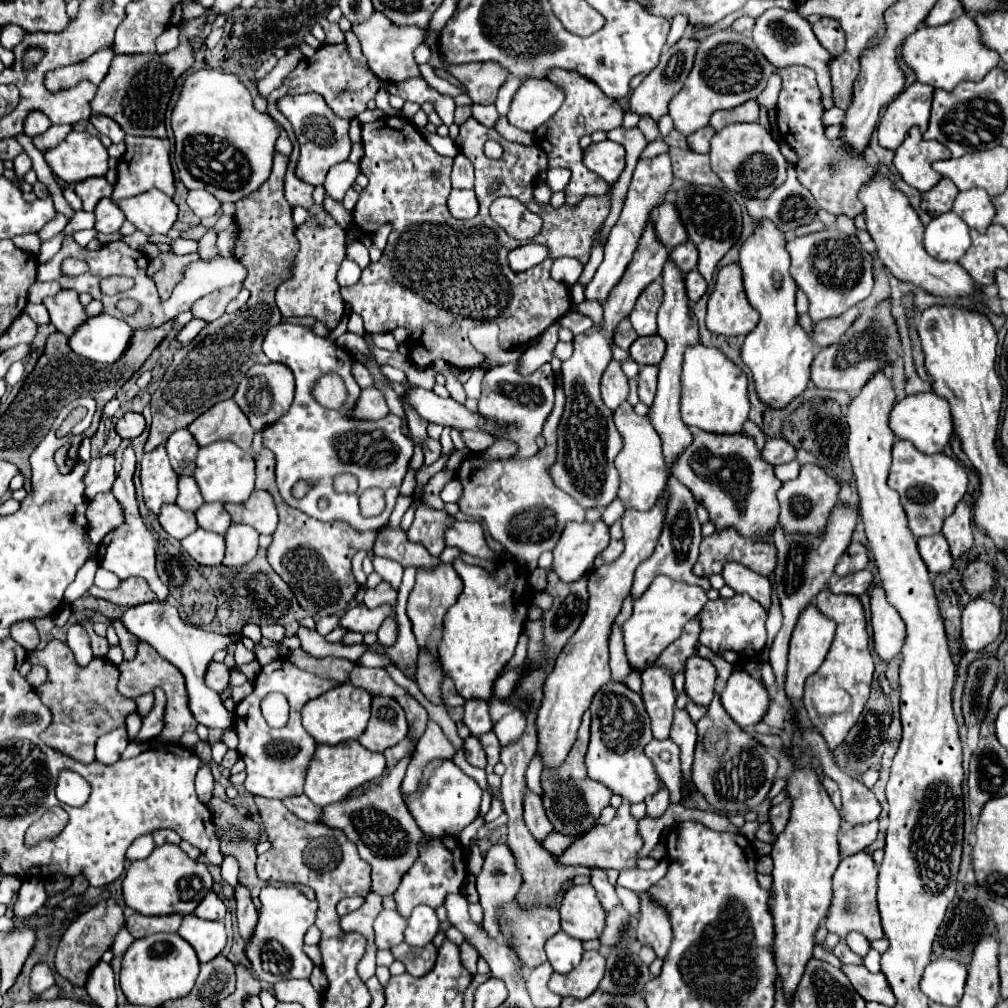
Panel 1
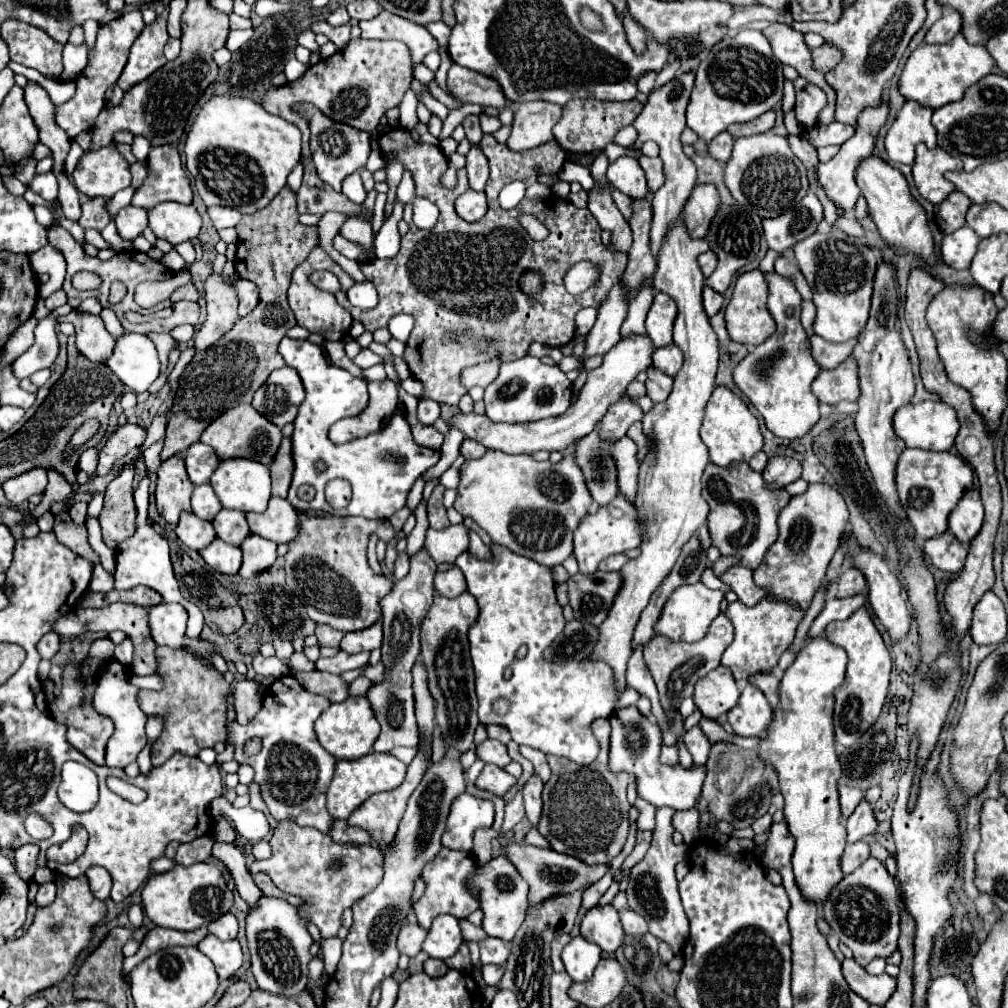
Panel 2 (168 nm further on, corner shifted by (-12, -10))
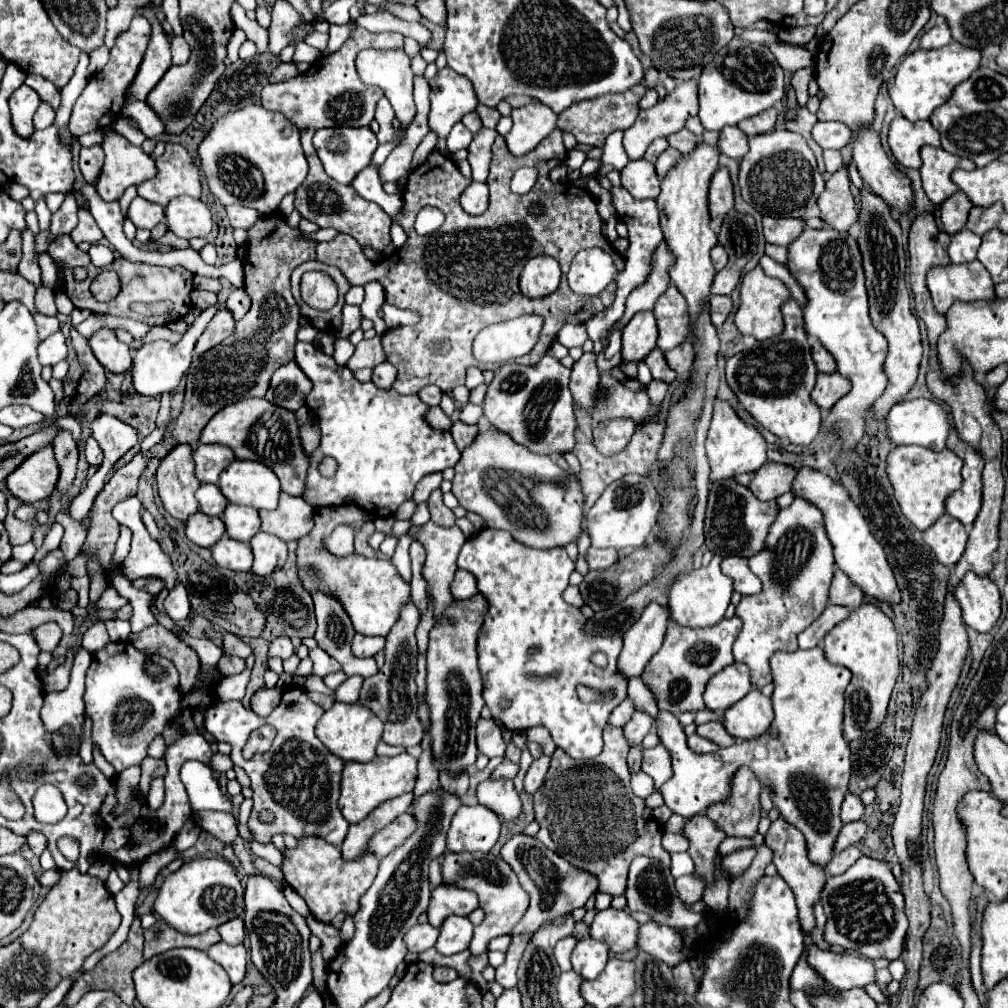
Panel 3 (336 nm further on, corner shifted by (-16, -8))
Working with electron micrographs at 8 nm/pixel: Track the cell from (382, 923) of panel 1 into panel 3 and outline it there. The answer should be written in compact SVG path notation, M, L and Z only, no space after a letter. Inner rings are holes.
M416 924L412 930L408 930L408 934L404 936L404 942L408 946L410 952L424 952L428 948L432 948L436 944L438 938L438 930L430 924Z

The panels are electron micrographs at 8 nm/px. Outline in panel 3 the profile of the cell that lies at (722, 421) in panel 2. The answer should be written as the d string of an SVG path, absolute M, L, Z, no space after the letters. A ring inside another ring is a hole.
M716 398L714 402L714 416L706 438L706 452L710 460L710 480L722 480L722 478L734 478L744 472L758 470L766 462L766 440L764 436L752 426L746 424L730 406L730 402Z

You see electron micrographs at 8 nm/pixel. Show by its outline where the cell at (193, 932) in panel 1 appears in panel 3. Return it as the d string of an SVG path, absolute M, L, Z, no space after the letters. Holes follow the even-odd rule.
M216 942L214 946L208 948L208 956L212 960L216 960L226 974L230 976L230 982L236 984L244 978L246 972L246 950L242 944L238 946L230 946L226 942Z

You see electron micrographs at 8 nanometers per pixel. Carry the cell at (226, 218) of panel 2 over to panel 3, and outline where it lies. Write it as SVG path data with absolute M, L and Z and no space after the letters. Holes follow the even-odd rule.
M226 206L226 214L228 214L232 228L244 228L244 230L250 228L260 216L256 210L244 208L244 206Z

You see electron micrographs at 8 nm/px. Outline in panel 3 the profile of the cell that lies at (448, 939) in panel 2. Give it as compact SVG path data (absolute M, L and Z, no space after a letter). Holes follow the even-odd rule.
M448 916L440 928L440 936L436 942L436 950L444 956L452 956L468 948L472 940L474 926L468 918L462 916Z

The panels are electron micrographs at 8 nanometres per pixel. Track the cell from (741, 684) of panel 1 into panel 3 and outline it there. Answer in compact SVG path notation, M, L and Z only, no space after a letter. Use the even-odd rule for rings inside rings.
M752 690L748 696L726 710L724 726L734 738L750 740L764 734L772 718L772 700L760 690Z

